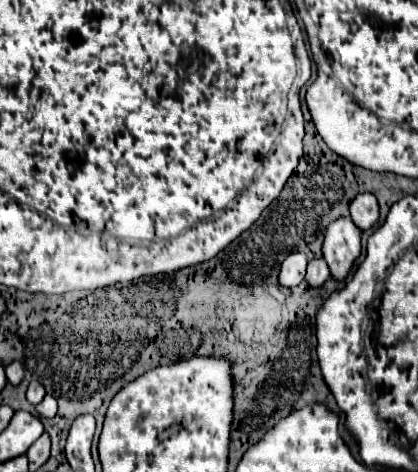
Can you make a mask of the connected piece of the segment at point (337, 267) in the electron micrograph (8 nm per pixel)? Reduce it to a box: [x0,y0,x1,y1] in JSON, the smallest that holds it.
[322,218,362,282]

